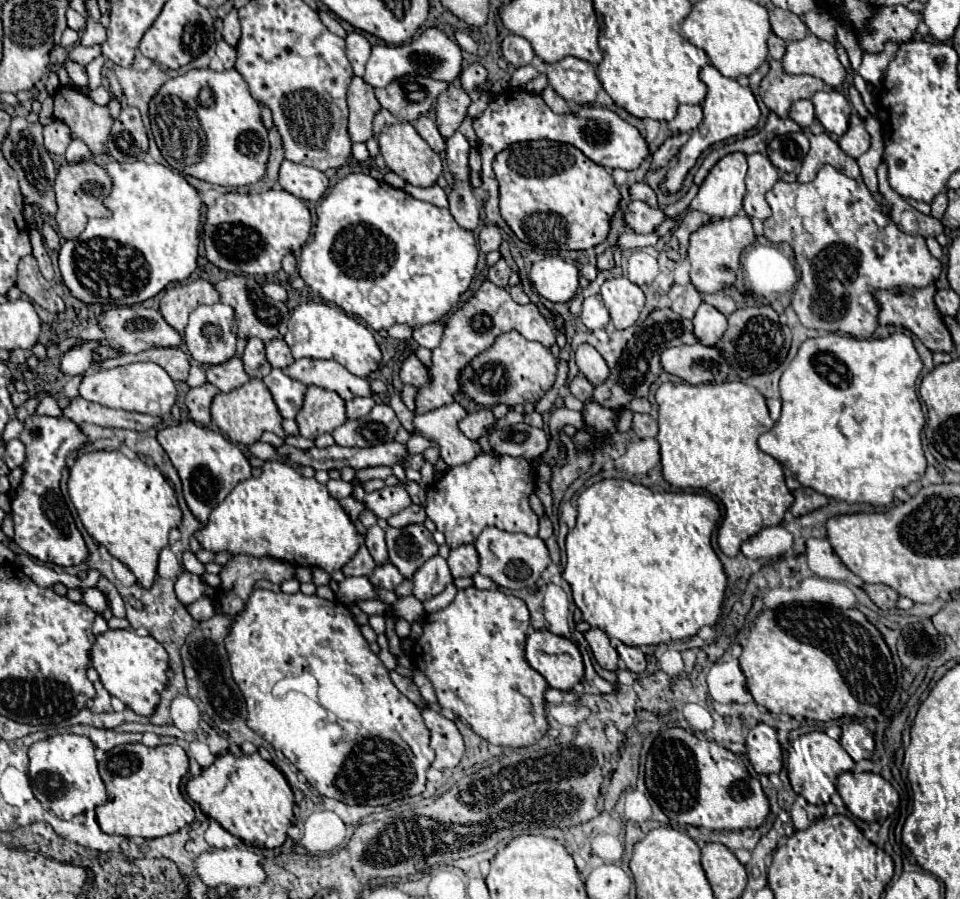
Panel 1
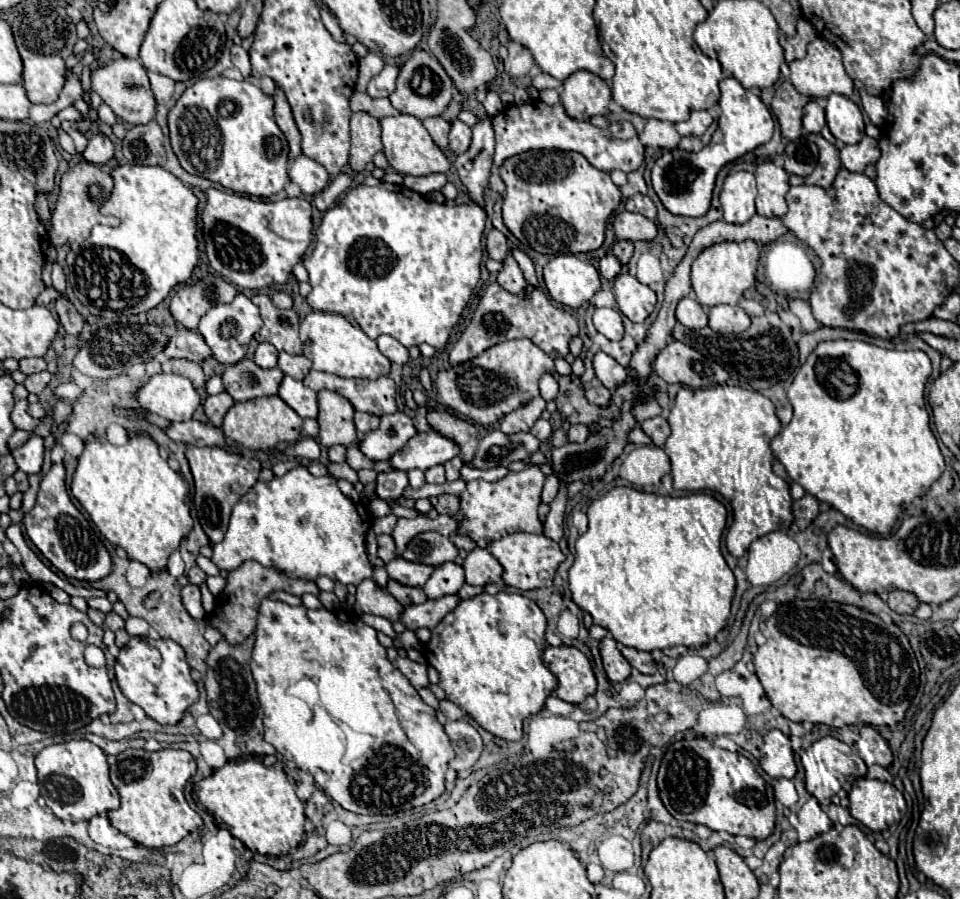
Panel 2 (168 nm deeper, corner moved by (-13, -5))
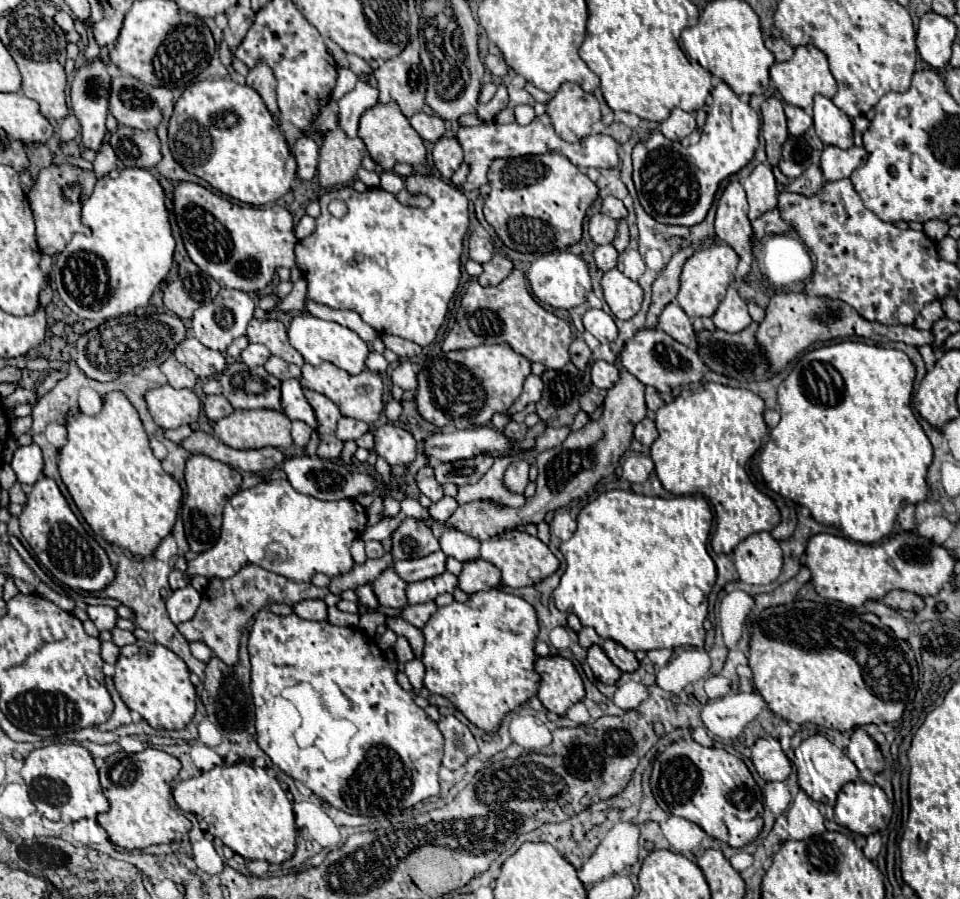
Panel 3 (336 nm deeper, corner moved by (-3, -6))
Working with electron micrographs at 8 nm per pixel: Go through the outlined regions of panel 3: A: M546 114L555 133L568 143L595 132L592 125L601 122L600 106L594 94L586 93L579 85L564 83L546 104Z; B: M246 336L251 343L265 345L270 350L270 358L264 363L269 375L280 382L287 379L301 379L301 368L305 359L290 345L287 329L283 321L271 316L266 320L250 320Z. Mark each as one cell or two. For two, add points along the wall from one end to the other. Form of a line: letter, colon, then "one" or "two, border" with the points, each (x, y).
A: one
B: two, border (271, 356), (279, 356), (300, 368)

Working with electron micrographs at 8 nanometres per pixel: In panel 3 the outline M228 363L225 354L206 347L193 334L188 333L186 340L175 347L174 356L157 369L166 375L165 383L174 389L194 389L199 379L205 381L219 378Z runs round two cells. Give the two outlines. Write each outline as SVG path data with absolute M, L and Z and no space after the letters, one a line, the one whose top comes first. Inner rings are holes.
M188 333L186 340L182 340L182 343L175 347L174 357L203 381L219 378L229 363L225 354L206 347L191 333Z
M174 356L169 357L157 369L166 375L167 380L165 383L170 384L174 389L194 389L197 381L199 381L194 371L191 371L186 365L179 363Z

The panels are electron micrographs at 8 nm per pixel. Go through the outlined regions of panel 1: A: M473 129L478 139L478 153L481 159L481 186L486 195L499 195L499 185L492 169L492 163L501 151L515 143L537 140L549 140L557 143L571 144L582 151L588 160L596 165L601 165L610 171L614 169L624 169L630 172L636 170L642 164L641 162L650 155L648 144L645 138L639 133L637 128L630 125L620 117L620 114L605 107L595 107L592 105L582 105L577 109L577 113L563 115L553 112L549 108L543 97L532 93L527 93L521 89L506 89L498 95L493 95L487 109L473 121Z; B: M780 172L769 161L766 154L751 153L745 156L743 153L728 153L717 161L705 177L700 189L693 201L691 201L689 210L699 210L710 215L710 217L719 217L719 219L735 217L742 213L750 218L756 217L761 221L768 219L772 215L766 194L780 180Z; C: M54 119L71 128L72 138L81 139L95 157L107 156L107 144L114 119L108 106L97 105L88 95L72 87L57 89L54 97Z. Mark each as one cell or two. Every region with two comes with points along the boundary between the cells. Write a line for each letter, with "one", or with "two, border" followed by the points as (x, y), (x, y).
A: one
B: two, border (747, 156), (747, 170), (744, 178), (745, 191), (741, 203), (743, 212)
C: one

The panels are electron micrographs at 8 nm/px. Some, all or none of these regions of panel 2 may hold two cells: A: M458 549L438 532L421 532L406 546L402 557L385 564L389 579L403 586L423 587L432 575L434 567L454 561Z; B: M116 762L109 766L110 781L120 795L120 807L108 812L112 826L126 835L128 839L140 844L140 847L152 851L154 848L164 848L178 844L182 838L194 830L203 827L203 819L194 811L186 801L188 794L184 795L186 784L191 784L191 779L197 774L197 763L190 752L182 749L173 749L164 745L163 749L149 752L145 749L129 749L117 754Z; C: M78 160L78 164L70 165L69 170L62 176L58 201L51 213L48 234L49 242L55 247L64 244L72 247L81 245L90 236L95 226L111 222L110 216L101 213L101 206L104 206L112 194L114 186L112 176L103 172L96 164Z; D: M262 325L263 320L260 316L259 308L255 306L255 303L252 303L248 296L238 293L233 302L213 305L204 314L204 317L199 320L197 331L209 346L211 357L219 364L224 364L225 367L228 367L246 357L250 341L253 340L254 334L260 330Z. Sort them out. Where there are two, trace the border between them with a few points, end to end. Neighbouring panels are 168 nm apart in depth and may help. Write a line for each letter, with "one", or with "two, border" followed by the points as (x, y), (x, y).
A: two, border (402, 557), (409, 561), (425, 563), (433, 567)
B: one
C: one
D: one

